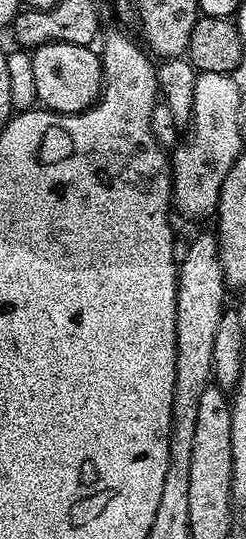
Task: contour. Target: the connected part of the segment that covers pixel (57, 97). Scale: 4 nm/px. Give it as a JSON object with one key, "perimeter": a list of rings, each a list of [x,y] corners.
{"perimeter":[[[51,42],[32,49],[31,55],[35,94],[42,109],[51,112],[85,112],[97,103],[103,92],[103,73],[101,57],[90,45]]]}

